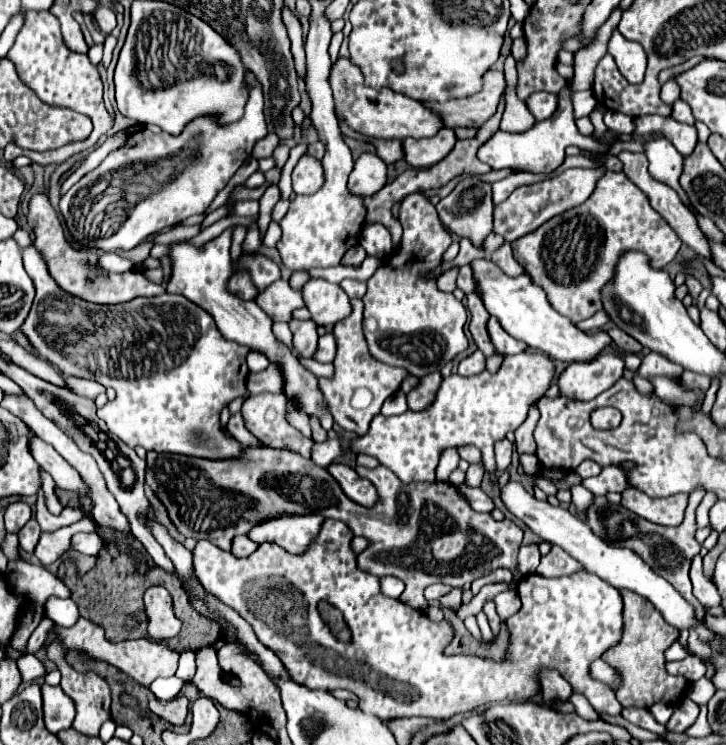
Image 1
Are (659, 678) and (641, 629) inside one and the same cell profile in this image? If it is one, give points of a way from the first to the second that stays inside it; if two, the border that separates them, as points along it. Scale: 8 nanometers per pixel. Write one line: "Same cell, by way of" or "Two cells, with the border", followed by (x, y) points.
Same cell, by way of (653, 652)

